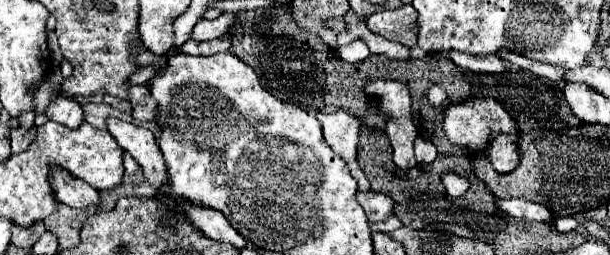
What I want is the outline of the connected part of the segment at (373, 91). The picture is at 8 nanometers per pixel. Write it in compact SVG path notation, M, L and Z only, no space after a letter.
M378 79L365 85L365 93L377 97L379 111L389 117L385 133L393 147L393 163L403 171L413 169L417 165L413 157L413 141L419 133L413 123L409 88L399 81Z

